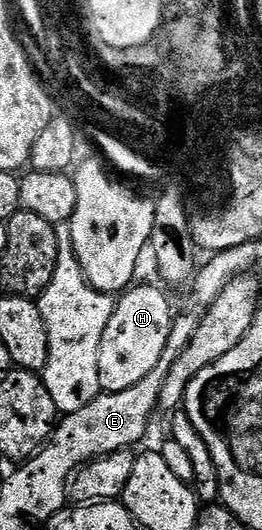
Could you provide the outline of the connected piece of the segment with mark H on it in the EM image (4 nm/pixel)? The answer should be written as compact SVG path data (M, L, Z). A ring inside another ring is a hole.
M132 285L116 301L113 316L109 316L109 325L105 327L105 336L101 336L101 356L97 356L97 368L101 376L99 389L108 394L125 392L125 388L133 388L133 384L145 380L145 376L157 368L157 360L161 360L161 352L165 352L165 344L171 335L173 313L170 300L155 286L139 285Z

